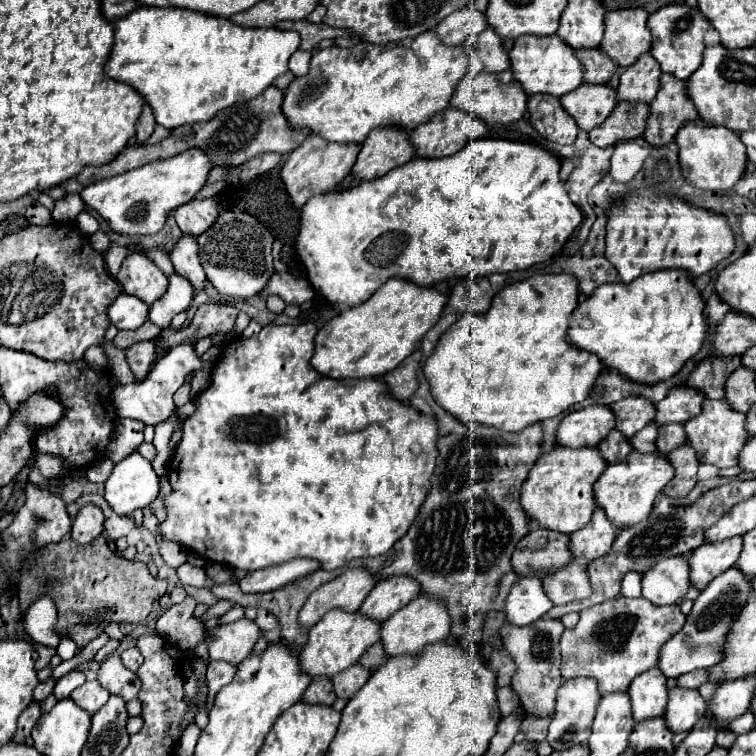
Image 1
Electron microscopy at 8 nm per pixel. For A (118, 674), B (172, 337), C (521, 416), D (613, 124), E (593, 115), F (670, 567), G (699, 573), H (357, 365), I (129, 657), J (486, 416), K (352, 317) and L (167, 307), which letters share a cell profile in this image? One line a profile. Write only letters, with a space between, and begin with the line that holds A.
A
B
C J
D
E
F
G
H K
I
L

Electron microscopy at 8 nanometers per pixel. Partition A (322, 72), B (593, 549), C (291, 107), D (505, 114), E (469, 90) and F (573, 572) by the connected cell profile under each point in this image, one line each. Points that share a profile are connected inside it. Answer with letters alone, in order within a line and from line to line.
A C
B
D E
F

